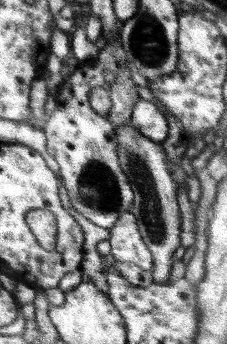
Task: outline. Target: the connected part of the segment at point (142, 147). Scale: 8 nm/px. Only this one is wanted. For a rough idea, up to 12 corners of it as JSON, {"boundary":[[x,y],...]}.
{"boundary":[[115,129],[120,167],[135,190],[128,211],[163,284],[179,248],[179,206],[160,144]]}

